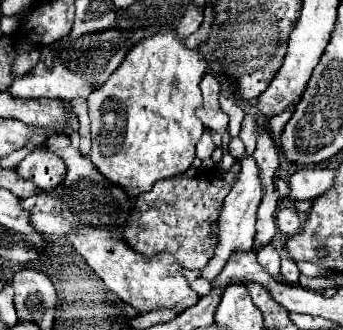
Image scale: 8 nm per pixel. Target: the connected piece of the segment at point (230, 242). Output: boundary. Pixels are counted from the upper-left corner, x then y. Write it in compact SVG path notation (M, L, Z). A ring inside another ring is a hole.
M245 155L243 159L239 159L239 173L235 175L231 193L225 197L223 201L223 209L219 215L219 245L215 249L215 255L211 257L209 265L201 271L201 277L207 281L213 281L221 269L225 267L225 261L229 259L229 253L233 253L233 249L251 249L255 243L255 217L257 217L257 209L259 203L263 199L263 189L261 189L261 179L259 179L259 167L257 161L253 159L253 155Z

